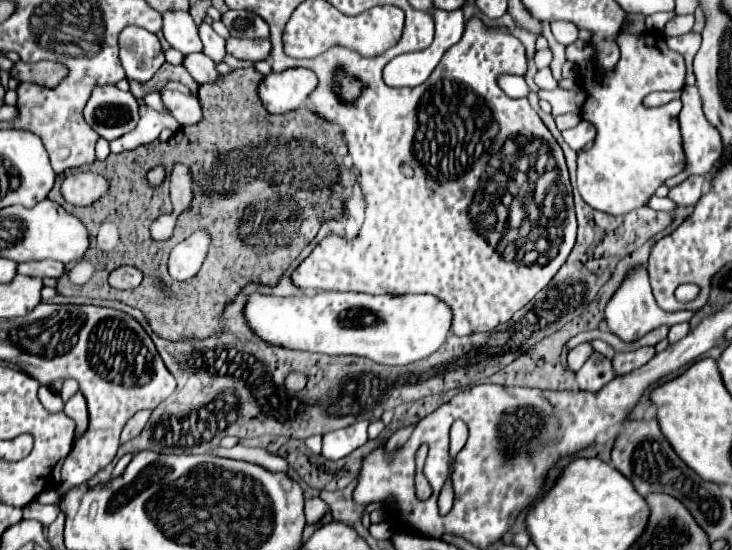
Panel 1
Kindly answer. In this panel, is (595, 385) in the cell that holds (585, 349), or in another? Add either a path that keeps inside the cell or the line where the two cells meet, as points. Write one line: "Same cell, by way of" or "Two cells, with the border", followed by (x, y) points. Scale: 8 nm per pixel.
Two cells, with the border (575, 373), (578, 373), (578, 370), (582, 368), (582, 366), (590, 359), (590, 356), (595, 351)

